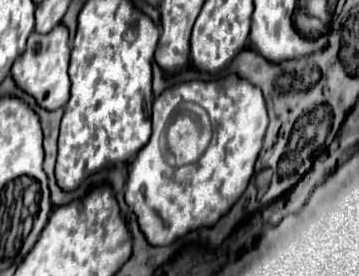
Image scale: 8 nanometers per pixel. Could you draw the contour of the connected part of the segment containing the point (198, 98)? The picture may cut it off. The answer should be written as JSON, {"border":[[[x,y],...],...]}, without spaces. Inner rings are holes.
{"border":[[[230,74],[228,78],[222,78],[216,82],[192,80],[192,82],[182,82],[178,86],[166,88],[154,100],[154,106],[152,106],[152,138],[134,158],[140,162],[132,162],[129,165],[126,182],[126,190],[142,192],[142,194],[136,194],[138,214],[136,212],[134,214],[138,216],[140,230],[146,234],[146,240],[150,240],[152,246],[166,246],[166,244],[172,244],[178,236],[184,236],[188,230],[216,224],[218,218],[226,214],[246,190],[254,174],[254,162],[262,148],[266,126],[268,126],[268,114],[266,114],[266,104],[260,88],[252,86],[248,80],[236,74]],[[184,100],[196,102],[202,108],[206,108],[212,120],[214,138],[208,150],[204,152],[202,160],[190,166],[172,168],[166,160],[166,154],[168,154],[166,132],[172,120],[178,115],[176,110],[178,104]]]}

